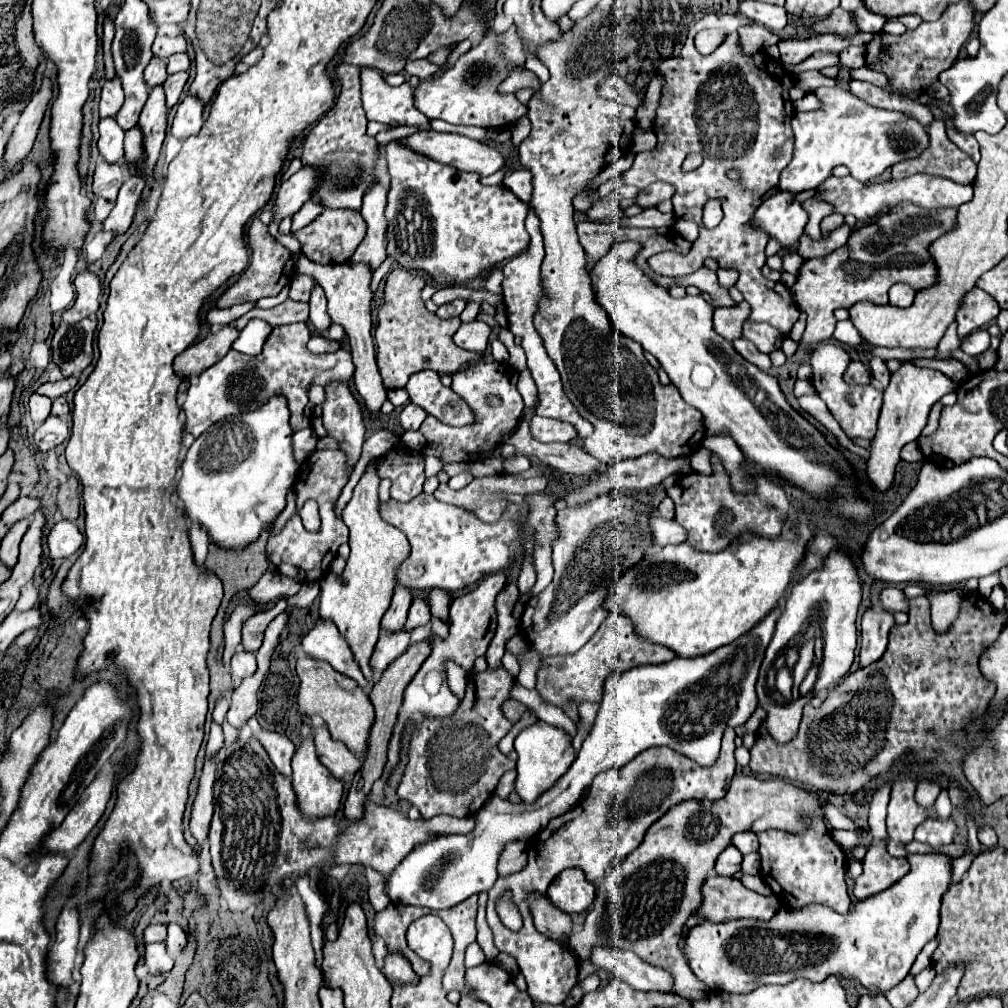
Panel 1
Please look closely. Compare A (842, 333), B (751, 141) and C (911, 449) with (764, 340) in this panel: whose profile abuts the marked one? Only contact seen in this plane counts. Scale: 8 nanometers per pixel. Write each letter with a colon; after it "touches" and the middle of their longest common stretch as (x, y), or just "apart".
A: apart
B: touches (769, 324)
C: apart

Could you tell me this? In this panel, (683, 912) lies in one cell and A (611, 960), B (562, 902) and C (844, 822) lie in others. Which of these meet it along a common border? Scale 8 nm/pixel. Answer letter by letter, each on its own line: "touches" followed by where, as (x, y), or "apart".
A: touches (640, 959)
B: touches (593, 900)
C: touches (822, 808)

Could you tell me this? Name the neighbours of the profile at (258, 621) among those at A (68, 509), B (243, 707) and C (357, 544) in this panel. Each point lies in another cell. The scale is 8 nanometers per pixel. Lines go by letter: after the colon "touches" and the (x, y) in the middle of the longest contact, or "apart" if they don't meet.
A: apart
B: touches (266, 628)
C: apart

